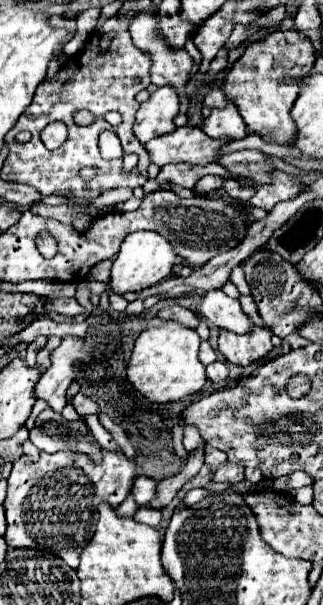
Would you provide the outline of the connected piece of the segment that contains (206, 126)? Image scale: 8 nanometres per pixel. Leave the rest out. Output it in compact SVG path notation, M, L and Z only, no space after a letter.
M229 102L227 108L211 110L209 118L203 120L201 130L211 138L229 138L239 140L247 136L247 126L239 114L239 110Z

